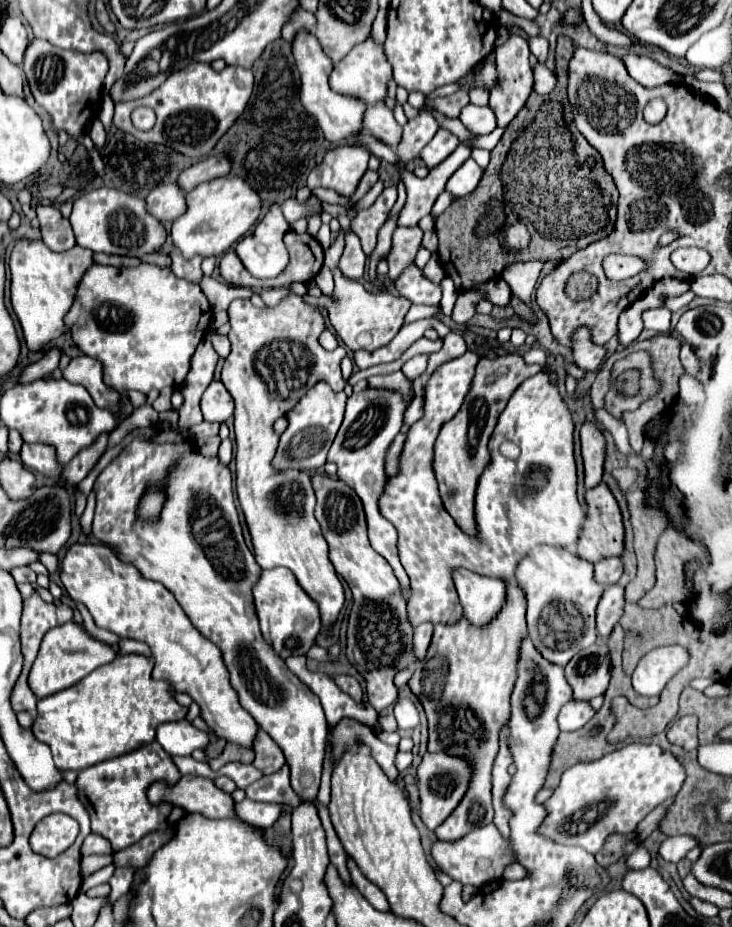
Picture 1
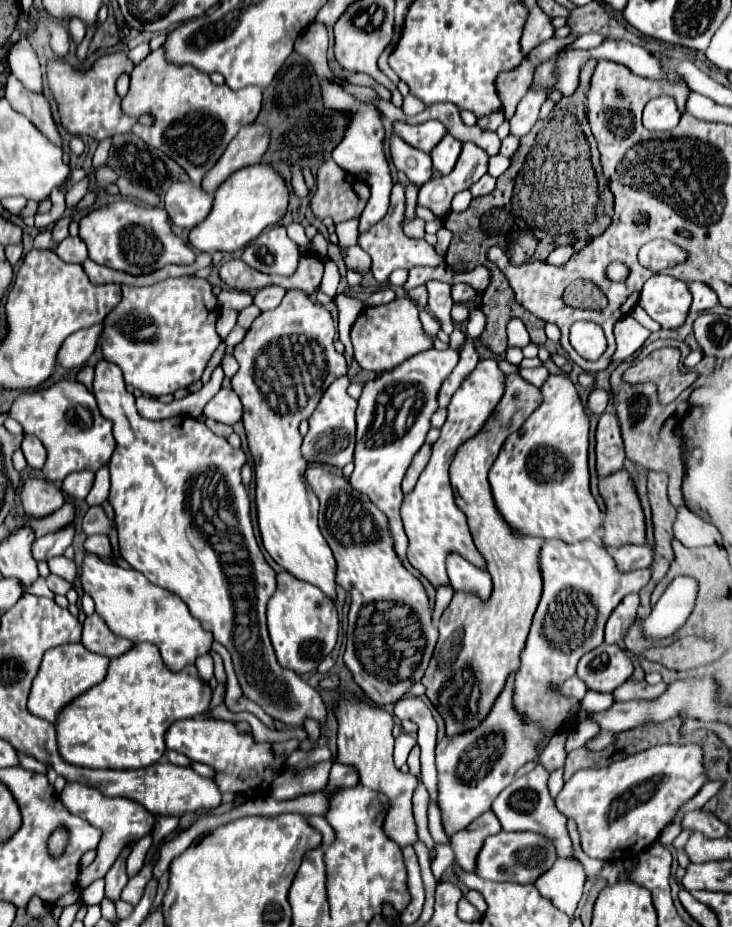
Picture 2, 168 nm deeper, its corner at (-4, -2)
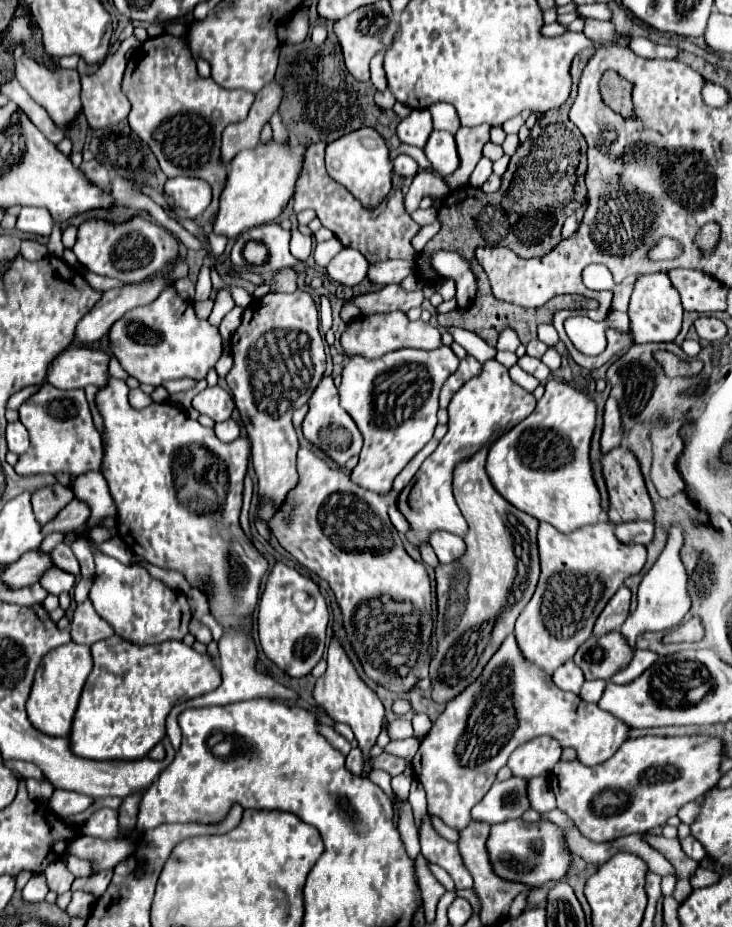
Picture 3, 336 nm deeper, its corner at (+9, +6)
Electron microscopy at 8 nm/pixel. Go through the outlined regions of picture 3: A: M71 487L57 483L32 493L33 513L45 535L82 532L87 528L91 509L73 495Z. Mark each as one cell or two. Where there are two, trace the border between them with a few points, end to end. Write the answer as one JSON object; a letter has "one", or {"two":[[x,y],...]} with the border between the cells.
{"A":{"two":[[75,498],[53,519],[41,526]]}}

